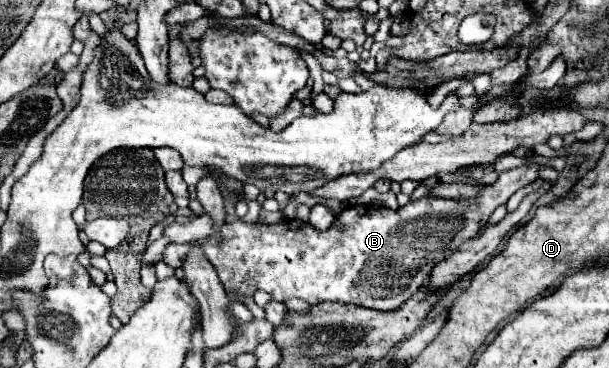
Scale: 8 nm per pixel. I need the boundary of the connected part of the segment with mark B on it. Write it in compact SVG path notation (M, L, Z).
M524 165L524 167L508 169L508 171L500 173L498 179L496 179L492 185L484 187L484 189L482 189L482 195L476 195L474 199L434 199L434 197L420 197L420 199L416 199L416 201L412 201L412 203L408 203L408 205L404 205L404 207L398 207L396 211L394 211L394 209L388 209L388 207L376 207L376 205L352 205L352 207L346 207L346 209L334 219L334 223L330 225L330 229L326 229L326 231L318 231L318 229L314 229L310 223L300 221L300 219L286 219L286 223L278 223L278 225L264 225L264 223L254 223L254 225L250 225L250 223L242 223L242 221L238 219L238 221L234 221L234 223L226 223L226 225L220 229L222 233L218 233L218 239L206 237L204 241L200 239L198 243L202 243L202 249L206 249L206 259L210 259L212 267L214 267L216 273L220 275L222 285L224 285L224 289L226 289L226 293L228 293L230 299L244 301L246 295L254 295L256 289L262 289L262 291L266 291L274 301L286 301L286 299L298 297L298 299L302 299L302 301L306 301L306 303L310 303L310 305L316 305L316 303L322 303L322 301L340 301L340 303L362 305L362 307L378 309L378 311L394 311L394 309L402 307L402 303L404 303L406 299L410 299L410 297L418 291L418 287L420 287L422 283L428 281L428 277L430 277L430 273L432 273L432 267L434 267L436 263L440 263L440 261L444 261L446 257L450 257L466 239L472 239L472 237L488 223L488 219L490 219L490 215L494 213L494 209L496 209L498 205L504 205L518 189L526 187L528 183L532 183L532 181L538 177L538 171L540 171L540 165Z

